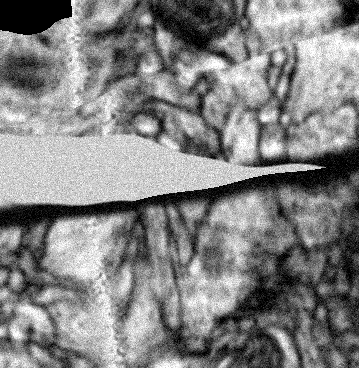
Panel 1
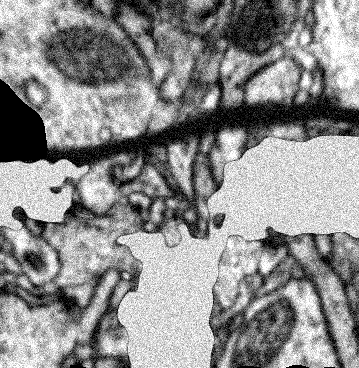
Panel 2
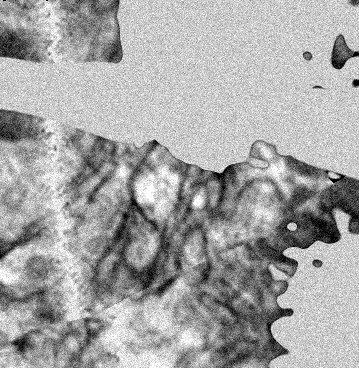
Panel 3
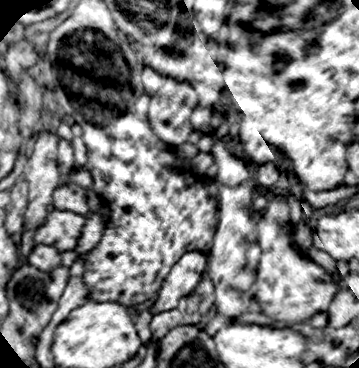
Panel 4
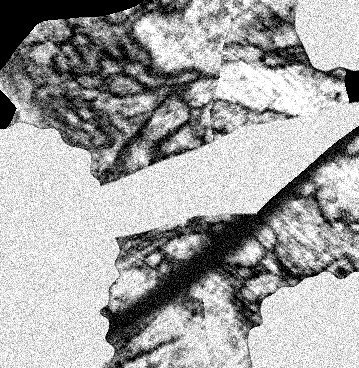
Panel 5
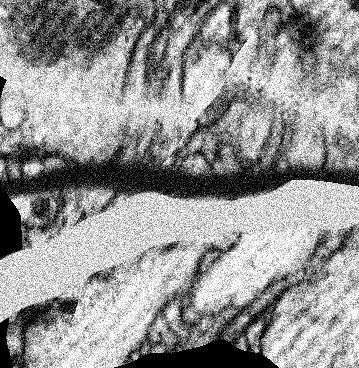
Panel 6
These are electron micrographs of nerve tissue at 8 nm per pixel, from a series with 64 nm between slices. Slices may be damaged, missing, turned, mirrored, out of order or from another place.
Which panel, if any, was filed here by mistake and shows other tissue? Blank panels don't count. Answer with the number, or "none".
4

